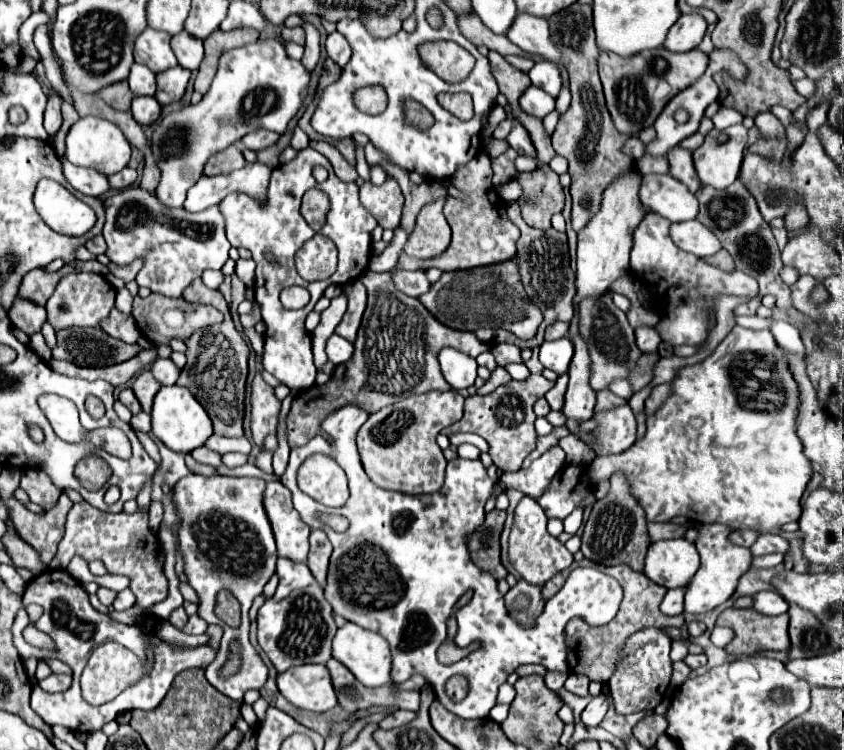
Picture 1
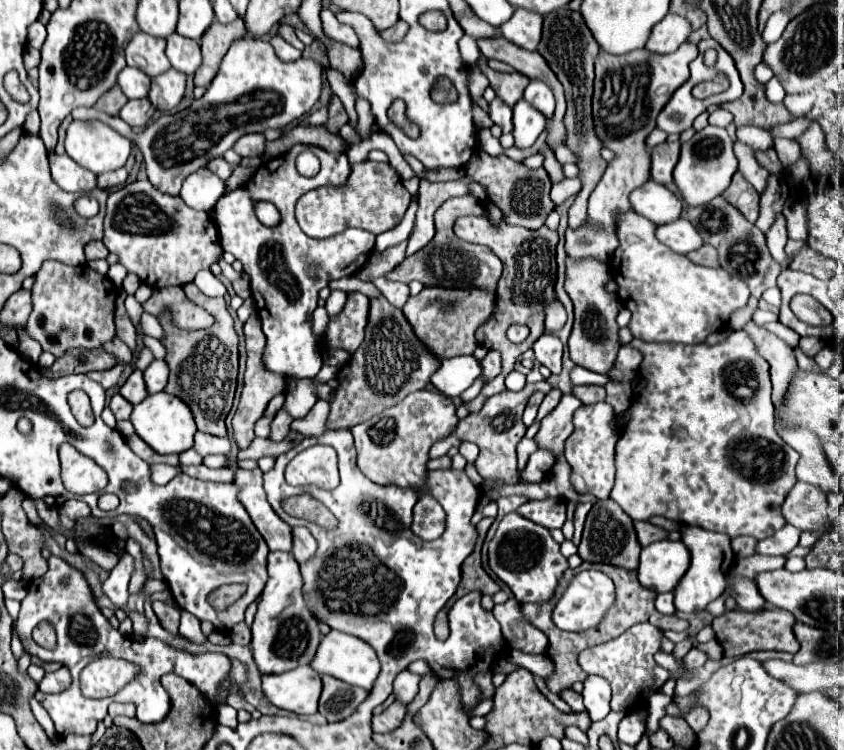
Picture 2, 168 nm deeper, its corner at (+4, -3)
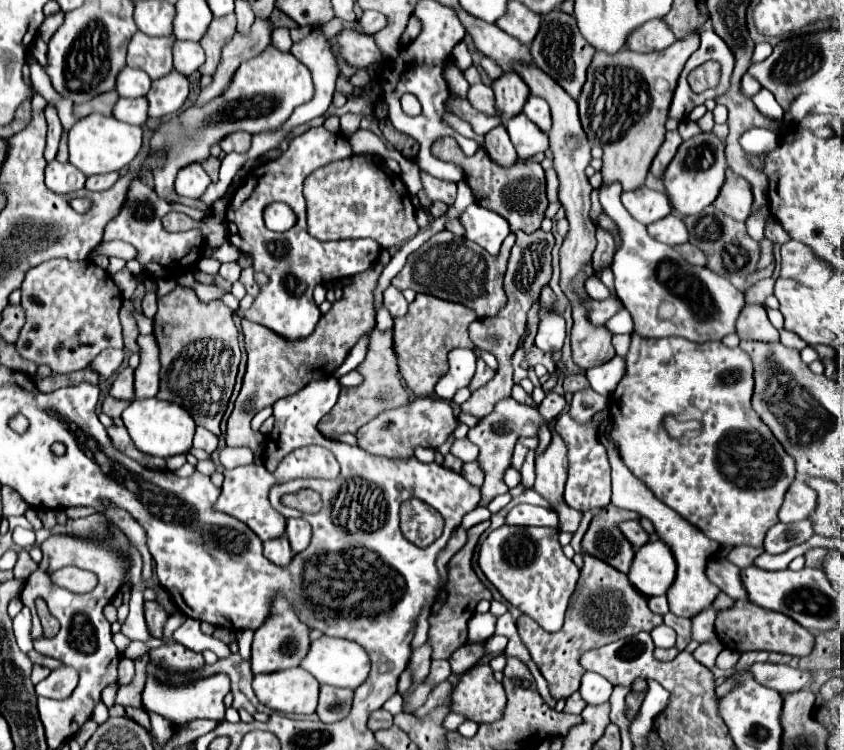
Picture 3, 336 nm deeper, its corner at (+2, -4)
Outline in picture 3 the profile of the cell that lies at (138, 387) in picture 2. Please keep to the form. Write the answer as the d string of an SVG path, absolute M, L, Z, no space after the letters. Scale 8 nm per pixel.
M127 366L117 374L109 394L119 400L133 400L133 368Z

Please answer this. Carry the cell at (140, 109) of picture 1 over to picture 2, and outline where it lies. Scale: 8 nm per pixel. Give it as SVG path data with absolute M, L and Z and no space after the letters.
M137 99L137 101L129 101L121 109L119 117L131 127L145 127L151 121L153 113L155 113L155 109L149 99Z

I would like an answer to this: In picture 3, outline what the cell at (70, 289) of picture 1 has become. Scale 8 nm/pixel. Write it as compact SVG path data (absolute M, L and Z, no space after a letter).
M49 260L27 272L21 284L21 306L25 310L25 326L19 332L15 348L19 348L21 358L47 364L55 374L69 374L85 368L99 352L107 348L123 348L119 308L123 304L121 290L115 286L111 276L95 266L91 260L71 262L71 260Z

